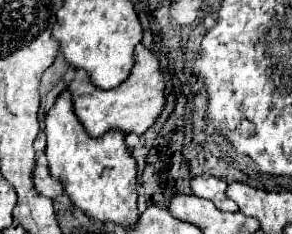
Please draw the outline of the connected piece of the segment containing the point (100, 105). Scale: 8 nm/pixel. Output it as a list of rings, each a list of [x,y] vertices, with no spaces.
[[[136,45],[134,69],[130,71],[130,77],[122,85],[118,85],[110,91],[102,91],[102,89],[94,87],[86,77],[88,75],[84,71],[76,73],[76,79],[66,83],[64,91],[68,91],[72,95],[74,113],[80,119],[80,123],[84,125],[84,129],[90,133],[90,137],[94,137],[94,139],[102,137],[110,129],[142,135],[156,121],[156,117],[160,115],[160,111],[164,107],[164,79],[160,75],[154,53],[148,51],[144,45]]]

